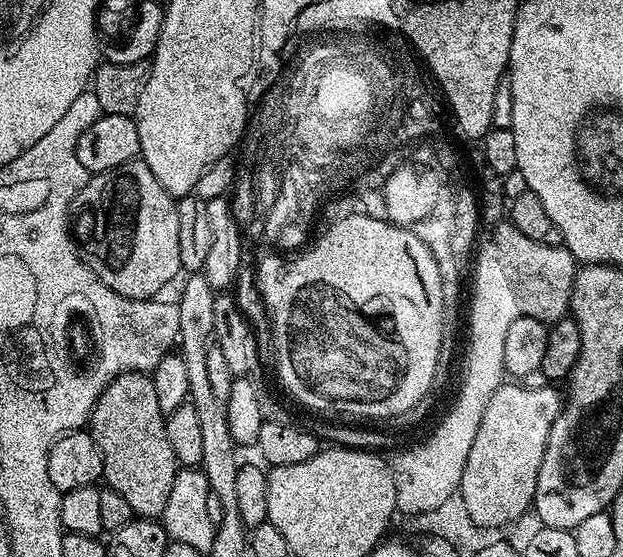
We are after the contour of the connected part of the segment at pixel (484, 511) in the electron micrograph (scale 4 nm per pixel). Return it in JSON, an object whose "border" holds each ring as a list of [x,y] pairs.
{"border":[[[503,383],[492,399],[488,399],[488,407],[484,407],[484,415],[476,430],[476,439],[472,439],[472,451],[468,451],[468,463],[464,463],[460,490],[472,522],[480,527],[509,527],[533,506],[536,479],[540,475],[540,463],[544,463],[548,435],[564,404],[563,394],[554,389],[557,388],[550,383],[535,389],[529,389],[525,383]]]}

